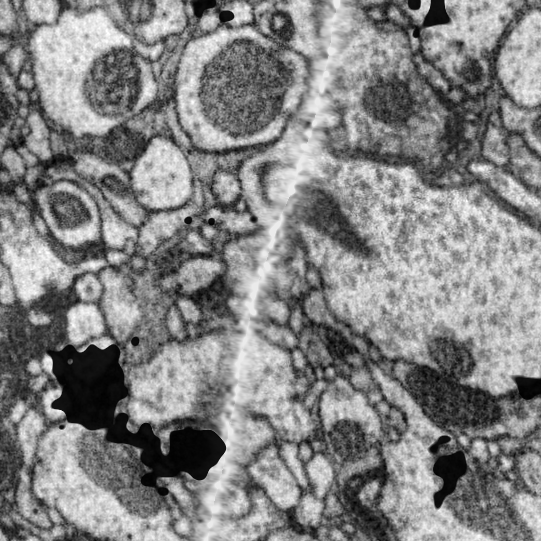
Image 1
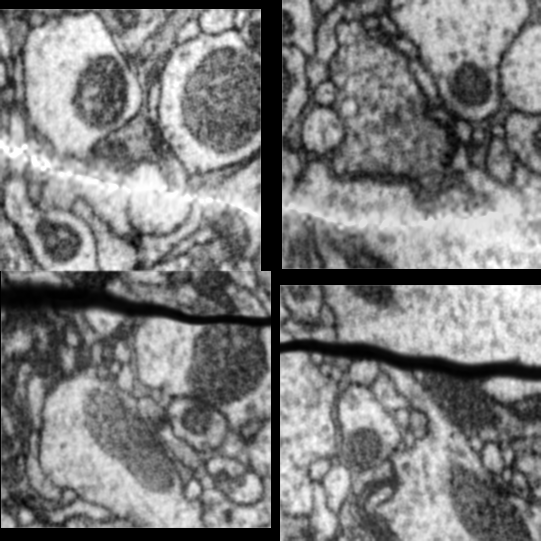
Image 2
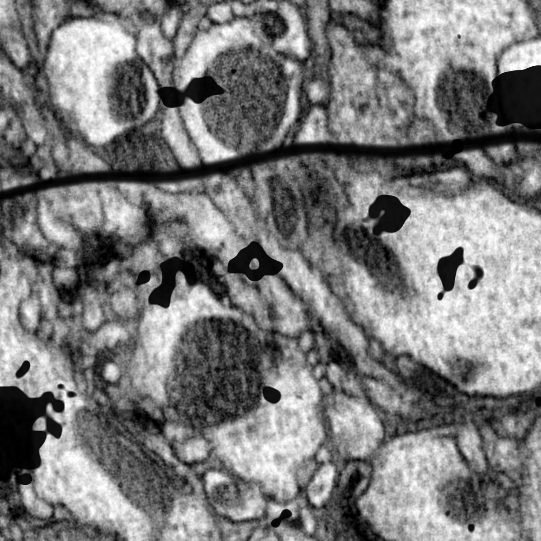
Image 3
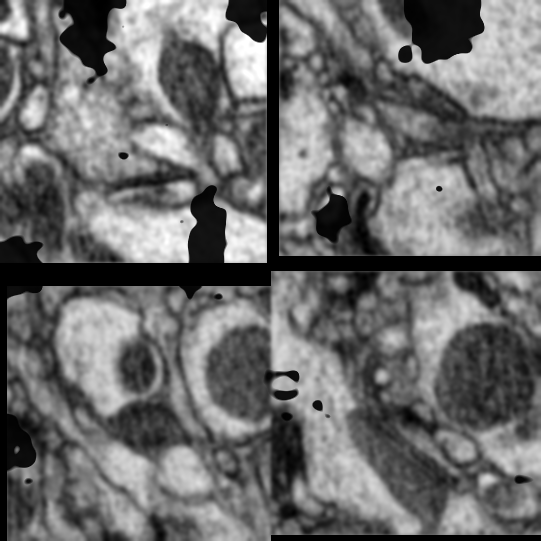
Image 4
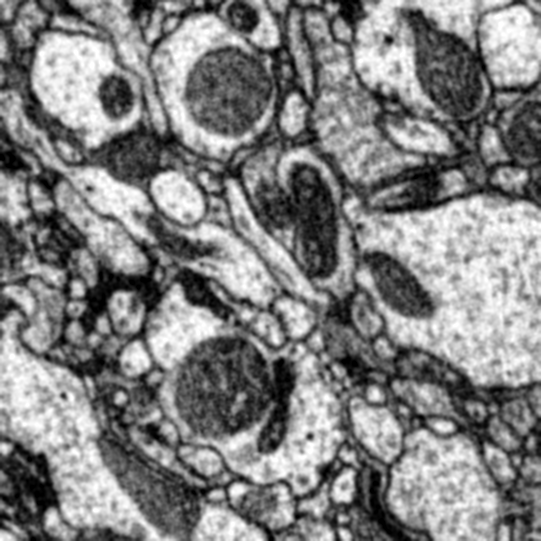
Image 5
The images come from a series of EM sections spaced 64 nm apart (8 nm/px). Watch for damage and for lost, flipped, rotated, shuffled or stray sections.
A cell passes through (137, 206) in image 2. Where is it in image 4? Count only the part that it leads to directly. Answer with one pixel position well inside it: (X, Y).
(180, 471)

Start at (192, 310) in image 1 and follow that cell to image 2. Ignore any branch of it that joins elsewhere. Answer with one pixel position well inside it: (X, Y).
(65, 249)

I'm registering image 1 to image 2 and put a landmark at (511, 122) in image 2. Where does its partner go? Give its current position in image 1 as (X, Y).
(508, 110)

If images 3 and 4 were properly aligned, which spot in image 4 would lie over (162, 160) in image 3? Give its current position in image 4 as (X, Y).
(167, 429)

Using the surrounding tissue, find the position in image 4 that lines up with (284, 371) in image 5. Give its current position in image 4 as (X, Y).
(283, 87)

